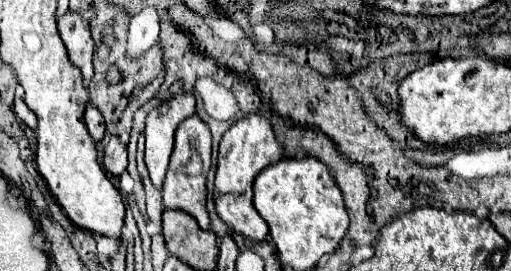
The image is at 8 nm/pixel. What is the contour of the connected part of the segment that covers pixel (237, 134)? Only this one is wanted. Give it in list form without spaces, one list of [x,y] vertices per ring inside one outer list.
[[[249,114],[235,122],[223,136],[219,144],[219,158],[217,158],[217,174],[215,174],[215,208],[219,216],[227,222],[233,232],[251,238],[253,242],[261,242],[267,238],[269,228],[265,220],[253,206],[253,180],[255,176],[283,158],[283,144],[277,142],[271,122],[259,114]]]

